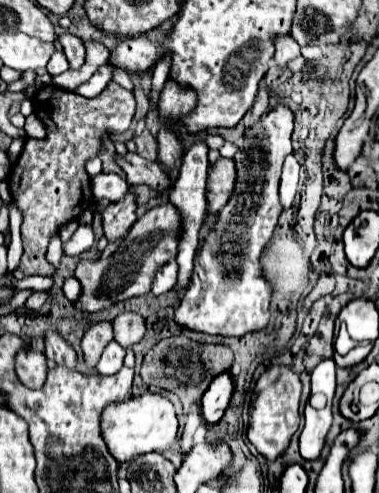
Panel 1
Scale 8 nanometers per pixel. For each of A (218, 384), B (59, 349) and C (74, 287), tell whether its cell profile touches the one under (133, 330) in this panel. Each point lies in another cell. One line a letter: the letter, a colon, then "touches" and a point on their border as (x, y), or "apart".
A: apart
B: apart
C: apart

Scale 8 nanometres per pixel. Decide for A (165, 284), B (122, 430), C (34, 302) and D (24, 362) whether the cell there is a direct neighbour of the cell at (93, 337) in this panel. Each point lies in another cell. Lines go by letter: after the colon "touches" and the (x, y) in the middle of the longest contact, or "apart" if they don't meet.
A: apart
B: apart
C: apart
D: apart

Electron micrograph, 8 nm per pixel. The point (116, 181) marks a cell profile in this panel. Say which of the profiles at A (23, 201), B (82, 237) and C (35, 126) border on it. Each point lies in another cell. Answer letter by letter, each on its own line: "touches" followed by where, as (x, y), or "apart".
A: touches (91, 189)
B: apart
C: apart

